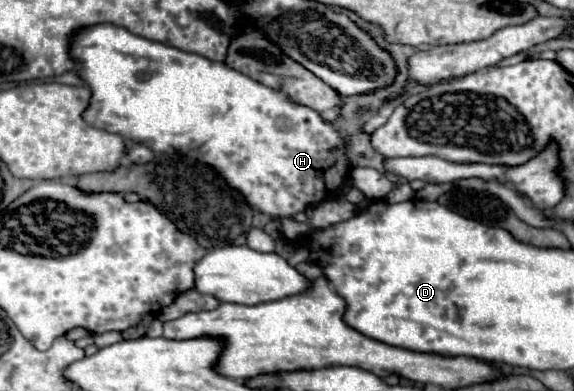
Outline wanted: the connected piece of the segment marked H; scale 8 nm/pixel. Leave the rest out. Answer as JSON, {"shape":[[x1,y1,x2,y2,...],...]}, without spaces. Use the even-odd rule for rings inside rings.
{"shape":[[111,23,79,29,71,37,69,55,79,65,79,77,91,91,91,101,83,111,85,123,107,133,117,133,151,151,167,151,173,147,217,167,229,187,237,187,253,207,269,217,287,217,305,211,307,205,315,205,333,195,347,175,349,159,343,149,343,139,329,121,309,107,289,103,281,91,269,91,269,87,253,83,253,79,225,67,225,63,133,35]]}

